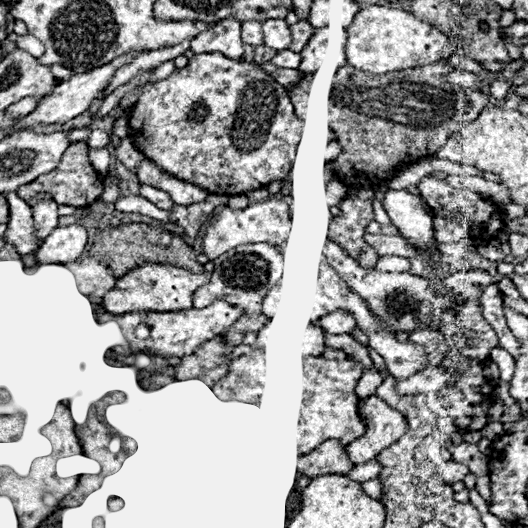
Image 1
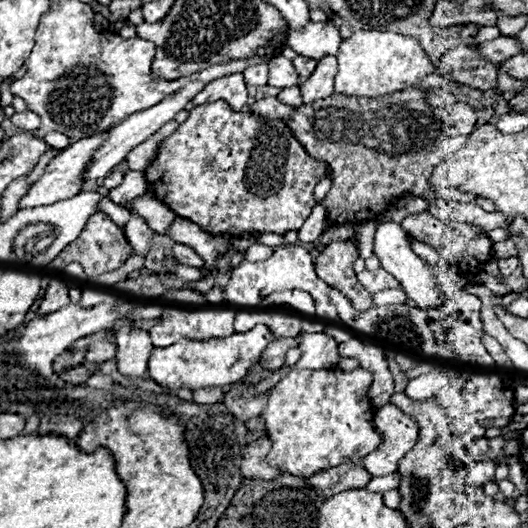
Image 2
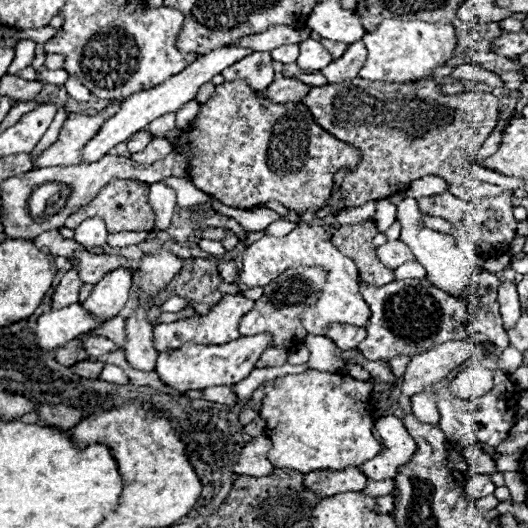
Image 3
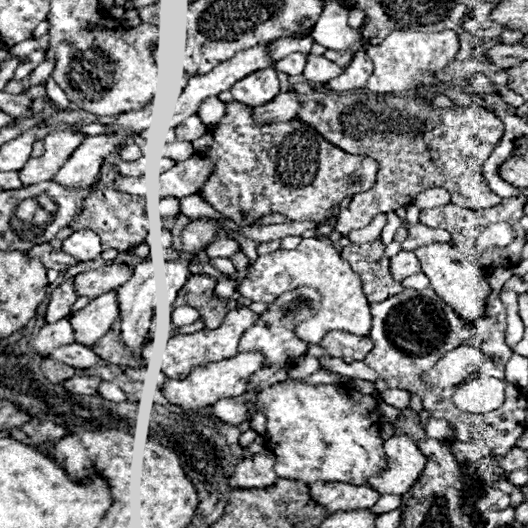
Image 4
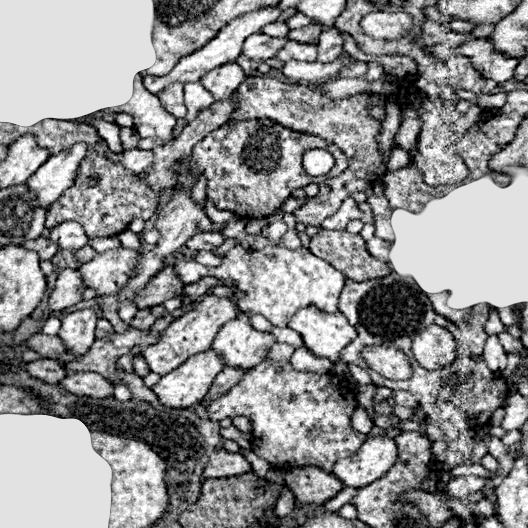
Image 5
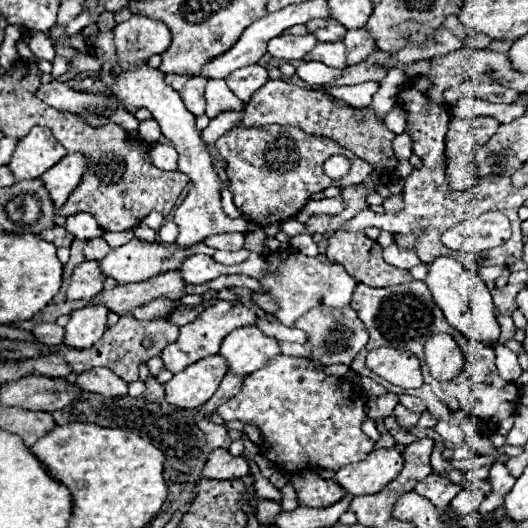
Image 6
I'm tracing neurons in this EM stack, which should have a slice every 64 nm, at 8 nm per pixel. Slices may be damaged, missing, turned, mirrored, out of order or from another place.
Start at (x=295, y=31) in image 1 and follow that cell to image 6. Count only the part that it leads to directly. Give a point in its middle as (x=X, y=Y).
(x=335, y=32)

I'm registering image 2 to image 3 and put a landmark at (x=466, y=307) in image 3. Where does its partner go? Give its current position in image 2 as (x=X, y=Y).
(x=448, y=331)

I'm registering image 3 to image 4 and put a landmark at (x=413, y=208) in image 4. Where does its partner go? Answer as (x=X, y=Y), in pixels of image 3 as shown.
(x=404, y=196)

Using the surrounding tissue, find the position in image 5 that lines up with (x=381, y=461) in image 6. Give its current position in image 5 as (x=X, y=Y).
(x=373, y=456)

